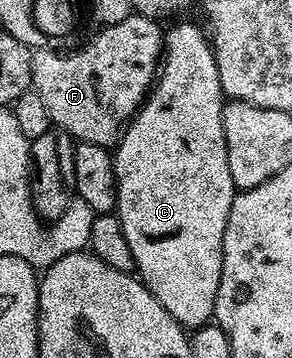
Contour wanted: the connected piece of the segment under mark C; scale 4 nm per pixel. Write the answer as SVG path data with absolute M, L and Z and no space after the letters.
M183 21L163 38L161 66L143 103L127 122L113 149L117 199L114 212L121 223L125 243L133 251L140 281L173 315L184 330L194 331L215 316L217 287L221 283L223 240L229 207L233 207L236 187L229 175L229 155L225 143L223 106L225 98L215 62L215 51L202 28Z

